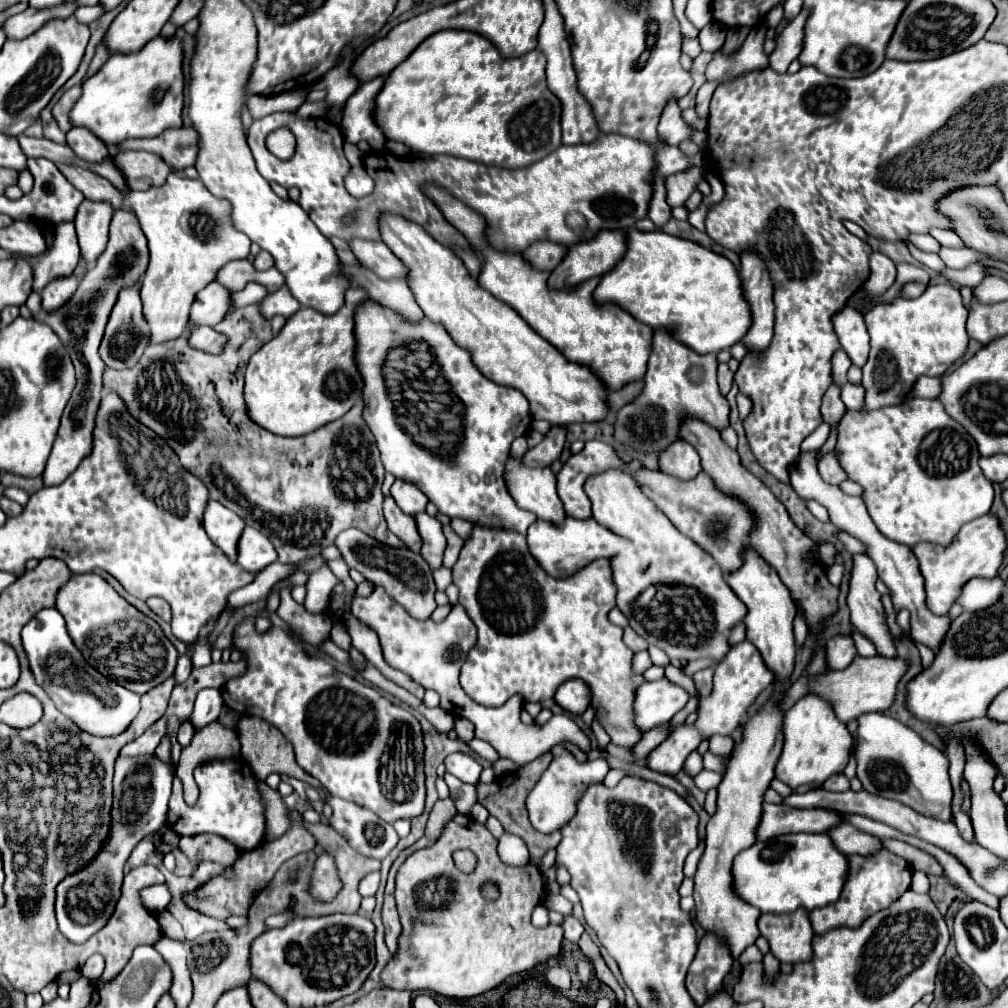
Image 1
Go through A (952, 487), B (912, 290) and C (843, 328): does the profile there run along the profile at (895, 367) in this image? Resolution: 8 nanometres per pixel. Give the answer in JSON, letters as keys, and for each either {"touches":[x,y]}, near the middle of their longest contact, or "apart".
{"A":{"touches":[883,407]},"B":{"touches":[915,297]},"C":{"touches":[869,338]}}

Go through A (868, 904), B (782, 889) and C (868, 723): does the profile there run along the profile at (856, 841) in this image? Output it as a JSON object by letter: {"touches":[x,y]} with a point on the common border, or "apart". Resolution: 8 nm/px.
{"A":{"touches":[866,855]},"B":{"touches":[835,845]},"C":"apart"}

